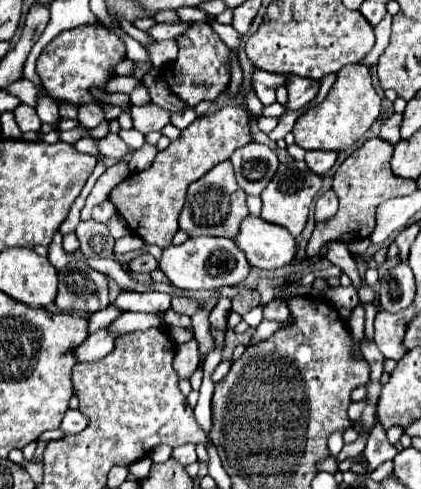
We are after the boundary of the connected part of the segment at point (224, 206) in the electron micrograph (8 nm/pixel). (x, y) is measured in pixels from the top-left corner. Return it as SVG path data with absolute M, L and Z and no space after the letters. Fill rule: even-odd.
M219 162L213 170L209 170L203 178L193 182L187 190L185 208L179 218L179 226L191 236L225 236L233 238L239 230L241 220L249 214L245 204L245 192L239 188L233 176L231 162Z

